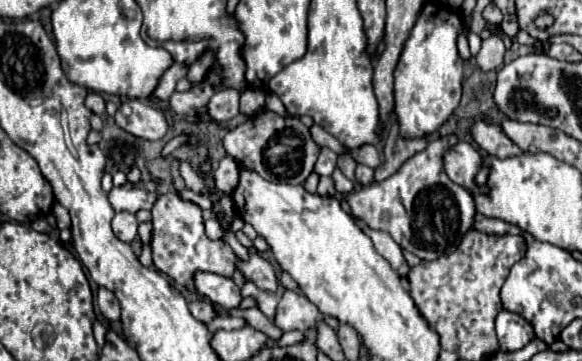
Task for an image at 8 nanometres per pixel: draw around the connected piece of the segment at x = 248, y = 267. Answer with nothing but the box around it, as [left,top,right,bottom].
[237,250,279,292]

